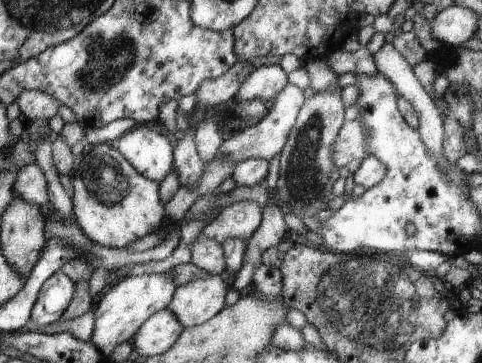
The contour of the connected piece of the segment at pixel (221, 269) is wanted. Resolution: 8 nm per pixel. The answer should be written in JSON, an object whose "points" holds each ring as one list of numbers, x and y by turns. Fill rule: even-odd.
{"points":[[198,234,196,242,192,244,190,250,191,260,189,263,194,264,194,266,208,272,210,275,225,275,226,258,222,243]]}

